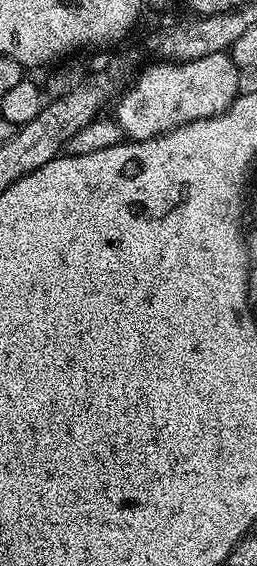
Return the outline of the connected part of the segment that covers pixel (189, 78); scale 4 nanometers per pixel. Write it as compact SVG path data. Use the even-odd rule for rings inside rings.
M227 54L185 63L156 61L153 64L140 76L137 74L114 103L114 120L129 140L153 139L190 121L214 117L228 108L238 94L236 86L240 83L241 72Z

